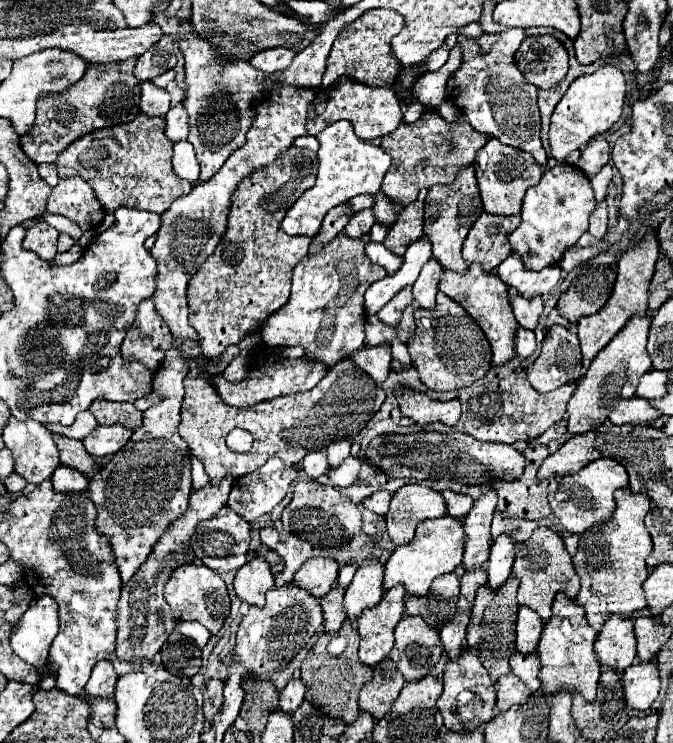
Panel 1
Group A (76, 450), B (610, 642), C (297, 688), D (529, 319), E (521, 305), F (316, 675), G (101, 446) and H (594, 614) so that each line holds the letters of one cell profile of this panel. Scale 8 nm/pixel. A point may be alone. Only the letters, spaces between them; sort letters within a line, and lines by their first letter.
A
B
C
D E
F
G
H

